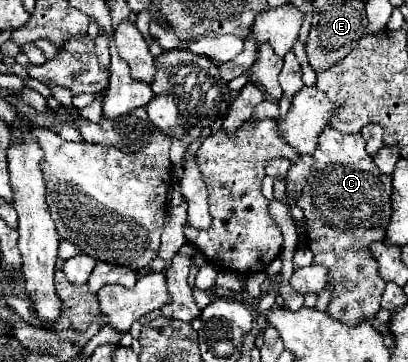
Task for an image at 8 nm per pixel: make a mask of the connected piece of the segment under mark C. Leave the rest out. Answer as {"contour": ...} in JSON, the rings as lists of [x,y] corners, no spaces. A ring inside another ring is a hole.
{"contour":[[[324,128],[318,136],[312,158],[314,164],[306,176],[302,194],[296,198],[286,196],[286,200],[304,210],[308,248],[314,254],[314,264],[328,270],[332,298],[326,312],[330,318],[346,326],[356,326],[360,318],[376,316],[386,286],[378,276],[376,260],[368,256],[368,246],[384,240],[384,230],[392,214],[392,178],[378,172],[372,156],[366,152],[366,140],[362,134],[344,134],[334,128]]]}

